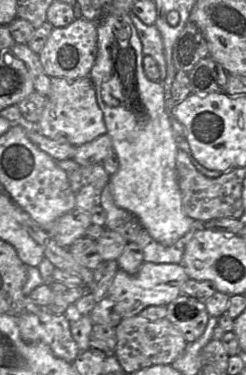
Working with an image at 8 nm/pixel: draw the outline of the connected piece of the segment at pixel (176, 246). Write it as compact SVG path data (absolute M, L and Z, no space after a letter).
M195 222L194 227L172 245L166 246L154 240L142 229L136 243L142 249L143 260L152 263L181 264L186 244L192 238L194 231L208 222Z

